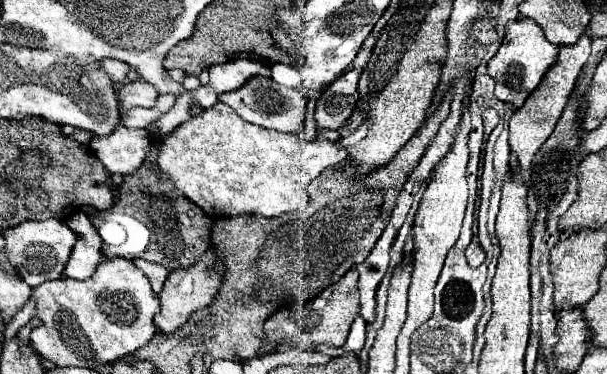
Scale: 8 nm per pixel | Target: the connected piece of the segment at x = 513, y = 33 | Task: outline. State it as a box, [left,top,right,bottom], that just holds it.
[487,19,557,107]

